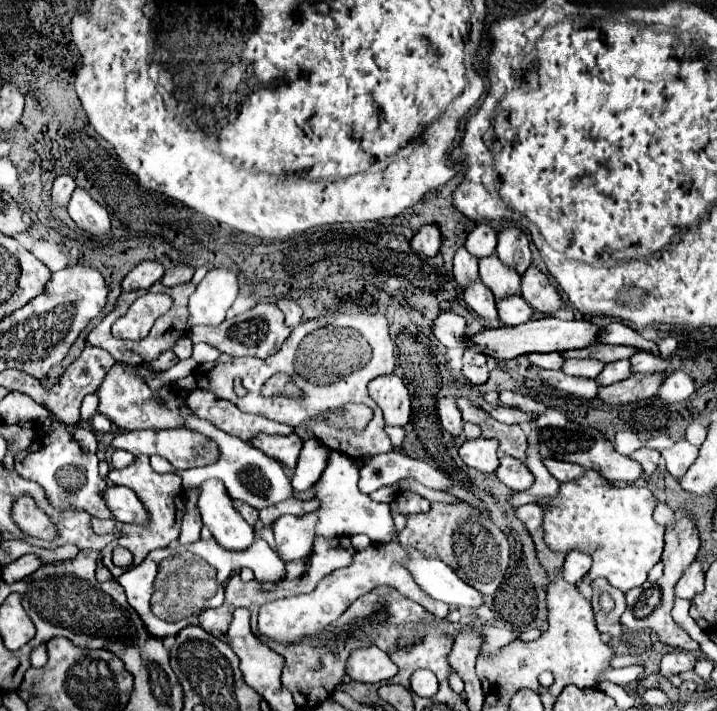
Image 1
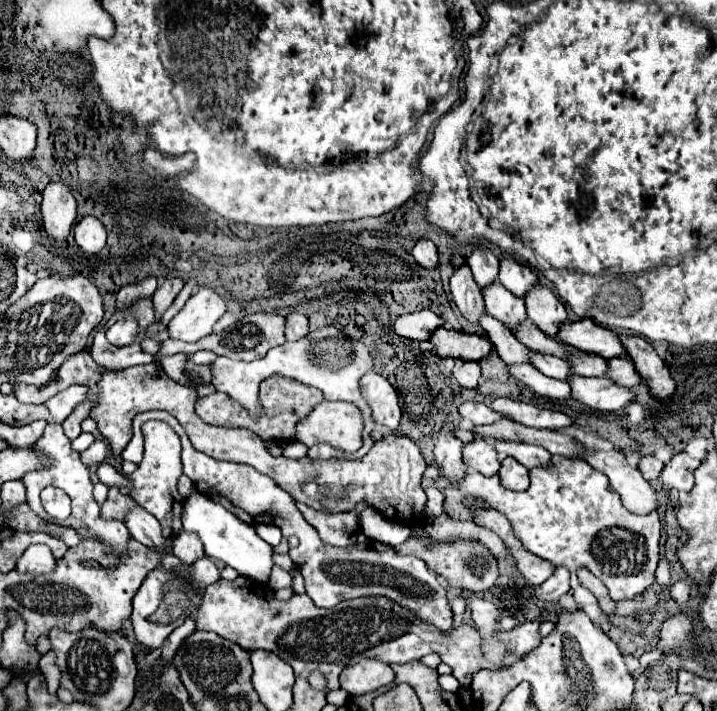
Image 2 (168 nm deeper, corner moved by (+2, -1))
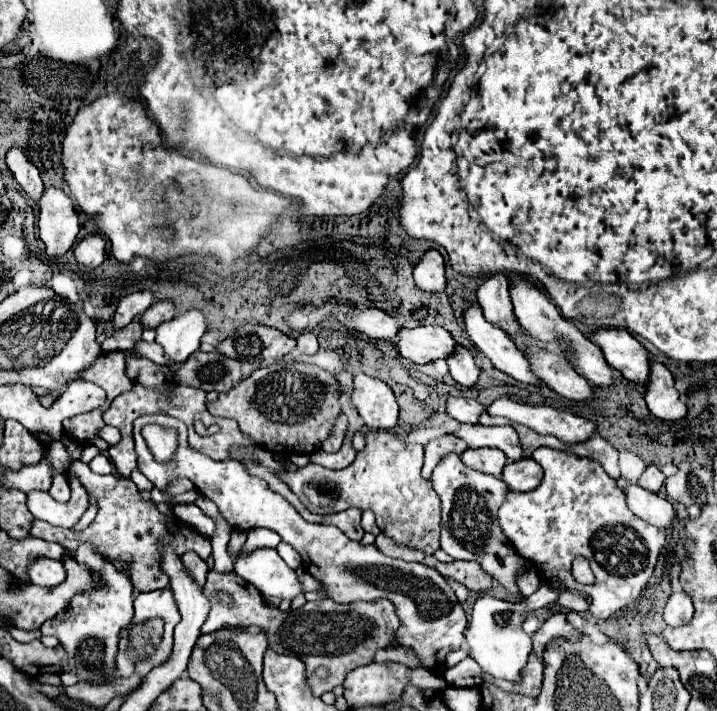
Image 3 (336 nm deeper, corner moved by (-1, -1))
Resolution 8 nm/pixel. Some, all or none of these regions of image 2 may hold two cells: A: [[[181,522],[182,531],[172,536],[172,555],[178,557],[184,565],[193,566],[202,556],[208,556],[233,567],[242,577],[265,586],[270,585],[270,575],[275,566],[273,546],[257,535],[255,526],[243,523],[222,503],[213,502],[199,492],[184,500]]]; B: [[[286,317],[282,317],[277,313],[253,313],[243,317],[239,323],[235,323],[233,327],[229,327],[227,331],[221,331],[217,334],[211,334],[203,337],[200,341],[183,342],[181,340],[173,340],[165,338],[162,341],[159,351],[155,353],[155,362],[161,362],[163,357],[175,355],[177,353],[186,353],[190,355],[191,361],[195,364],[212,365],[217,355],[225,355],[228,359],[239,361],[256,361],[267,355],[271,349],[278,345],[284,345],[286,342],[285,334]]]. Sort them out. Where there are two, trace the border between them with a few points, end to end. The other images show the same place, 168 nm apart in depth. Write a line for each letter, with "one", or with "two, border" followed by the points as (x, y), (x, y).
A: two, border (182, 530), (192, 532), (198, 538), (205, 555)
B: two, border (217, 354), (212, 350), (199, 349), (190, 355)

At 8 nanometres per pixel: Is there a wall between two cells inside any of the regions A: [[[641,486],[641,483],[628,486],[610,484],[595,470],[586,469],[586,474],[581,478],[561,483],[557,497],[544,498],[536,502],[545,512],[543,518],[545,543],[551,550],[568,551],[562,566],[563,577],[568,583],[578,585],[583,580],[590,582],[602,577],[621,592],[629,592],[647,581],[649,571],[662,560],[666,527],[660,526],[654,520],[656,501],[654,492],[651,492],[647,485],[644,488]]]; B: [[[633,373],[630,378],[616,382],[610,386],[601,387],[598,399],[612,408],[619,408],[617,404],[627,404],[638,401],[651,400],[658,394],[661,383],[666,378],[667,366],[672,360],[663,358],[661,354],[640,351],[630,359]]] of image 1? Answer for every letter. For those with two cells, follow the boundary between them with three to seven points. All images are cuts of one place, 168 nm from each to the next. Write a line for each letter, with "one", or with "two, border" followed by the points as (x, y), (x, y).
A: two, border (568, 551), (576, 548), (580, 549), (591, 557), (591, 564), (585, 574), (585, 579)
B: two, border (664, 371), (648, 372), (633, 373)

